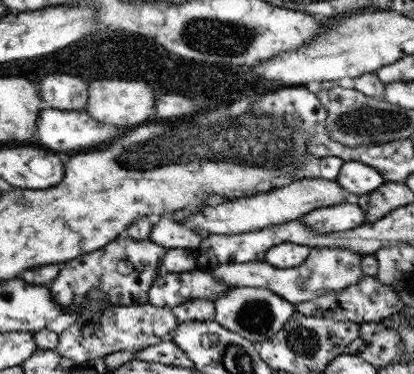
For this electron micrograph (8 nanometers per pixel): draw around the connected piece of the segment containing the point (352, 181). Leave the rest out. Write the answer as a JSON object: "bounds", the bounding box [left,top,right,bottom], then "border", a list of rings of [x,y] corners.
{"bounds":[337,161,385,197],"border":[[[358,161],[344,162],[337,176],[338,184],[359,197],[374,192],[385,183],[385,178],[376,169]]]}

